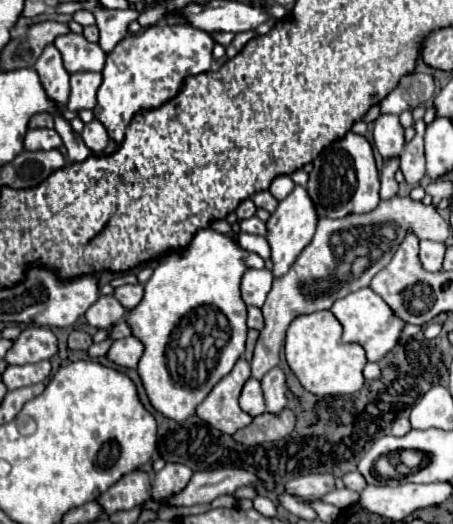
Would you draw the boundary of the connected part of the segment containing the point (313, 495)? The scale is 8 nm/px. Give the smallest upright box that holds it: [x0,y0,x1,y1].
[286,473,334,503]

